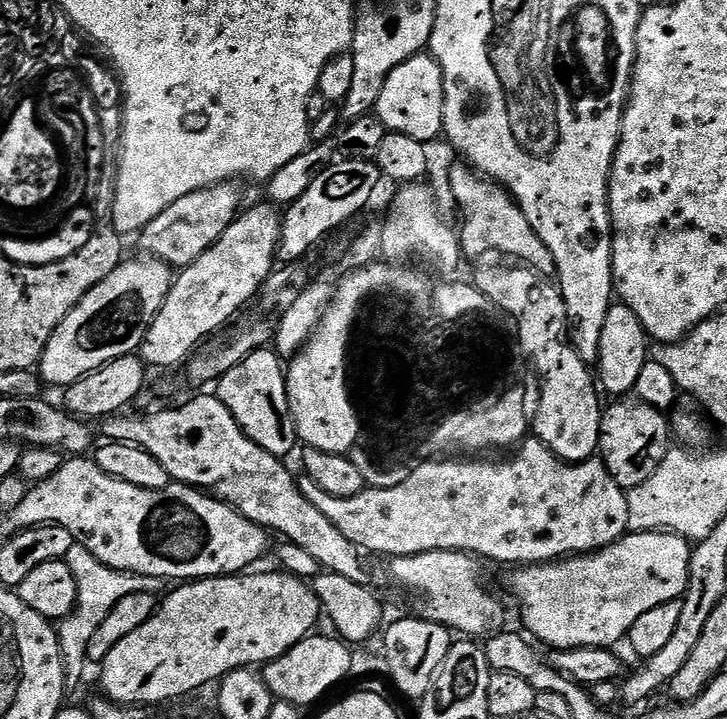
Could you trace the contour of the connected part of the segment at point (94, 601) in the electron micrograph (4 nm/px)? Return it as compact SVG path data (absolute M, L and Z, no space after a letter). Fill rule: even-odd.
M72 543L70 550L64 556L63 561L70 566L70 572L74 574L74 582L78 586L78 598L76 608L67 616L59 621L58 631L60 634L60 645L62 646L62 662L66 666L66 686L65 693L72 694L80 688L80 679L84 676L84 667L90 664L88 658L88 647L90 638L94 638L94 630L106 622L106 614L126 598L126 594L138 594L139 592L159 593L162 582L153 576L139 576L133 572L123 572L114 570L94 558L86 546Z

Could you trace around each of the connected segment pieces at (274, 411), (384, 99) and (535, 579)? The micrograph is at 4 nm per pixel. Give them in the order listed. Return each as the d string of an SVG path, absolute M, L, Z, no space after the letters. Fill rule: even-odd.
M265 346L251 352L238 366L234 366L218 381L218 397L229 408L230 414L237 420L249 438L271 456L288 458L298 445L294 414L290 414L290 402L286 390L285 365L281 357L271 347Z
M421 54L394 66L386 86L382 86L382 94L378 94L374 114L388 132L425 142L439 137L444 130L444 72L439 62L431 54Z
M629 531L621 540L591 554L517 567L508 588L520 603L525 626L541 645L549 644L552 650L612 648L627 637L642 614L683 597L692 549L677 532Z

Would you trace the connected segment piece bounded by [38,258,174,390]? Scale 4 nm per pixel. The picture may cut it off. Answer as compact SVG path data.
M125 259L114 270L114 274L102 278L102 282L98 282L98 286L94 286L94 290L90 290L86 298L82 298L82 302L78 302L78 306L66 314L58 330L54 330L38 365L38 375L45 385L53 384L57 390L63 390L94 370L114 362L114 358L133 355L139 349L150 330L150 322L154 322L158 310L162 310L162 302L166 302L166 294L170 294L174 279L173 269L164 261L140 259L144 260Z

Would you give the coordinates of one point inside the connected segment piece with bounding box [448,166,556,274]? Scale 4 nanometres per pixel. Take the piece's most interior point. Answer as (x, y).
(495, 223)

